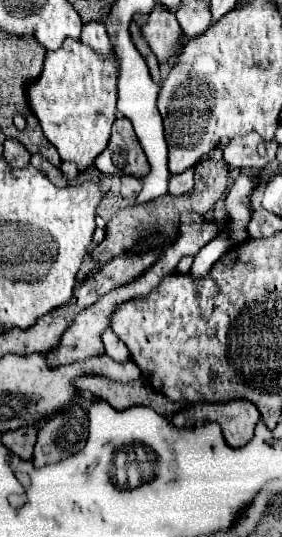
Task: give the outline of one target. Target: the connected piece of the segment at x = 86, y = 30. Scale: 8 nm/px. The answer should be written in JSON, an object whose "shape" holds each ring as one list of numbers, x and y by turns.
{"shape":[[87,22,81,32,81,42,101,54,111,54,111,40,103,22]]}

